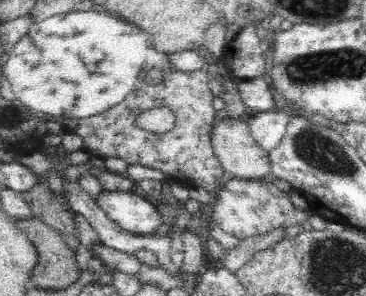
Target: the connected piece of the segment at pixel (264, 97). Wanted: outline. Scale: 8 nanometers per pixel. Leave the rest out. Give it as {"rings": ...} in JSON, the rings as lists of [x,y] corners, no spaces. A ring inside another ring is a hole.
{"rings":[[[263,77],[238,80],[237,90],[250,113],[273,111],[276,101]]]}

